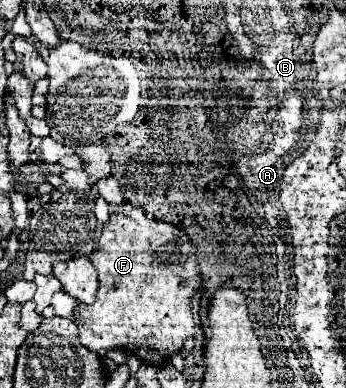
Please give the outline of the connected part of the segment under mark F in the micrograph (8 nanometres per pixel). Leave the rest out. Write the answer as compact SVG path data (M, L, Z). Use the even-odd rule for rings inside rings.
M136 207L130 213L114 213L110 221L102 229L102 237L98 243L98 251L90 255L98 271L98 295L92 305L78 303L74 311L74 323L80 331L80 343L90 351L96 351L102 359L112 349L122 349L134 353L140 361L160 365L162 361L170 361L182 347L182 343L194 335L194 319L192 319L192 295L202 287L202 273L198 265L196 245L190 241L186 231L178 225L150 219L144 209ZM164 263L170 267L164 269Z

